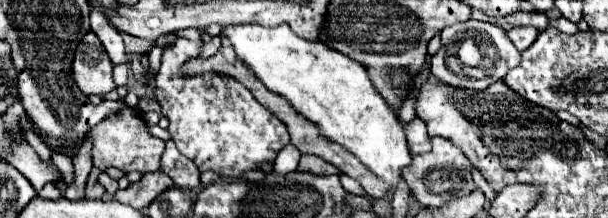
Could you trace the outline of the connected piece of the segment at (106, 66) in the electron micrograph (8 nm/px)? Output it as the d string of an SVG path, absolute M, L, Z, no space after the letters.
M92 31L86 33L76 49L72 75L84 95L104 95L116 89L110 57L102 51L102 43Z

